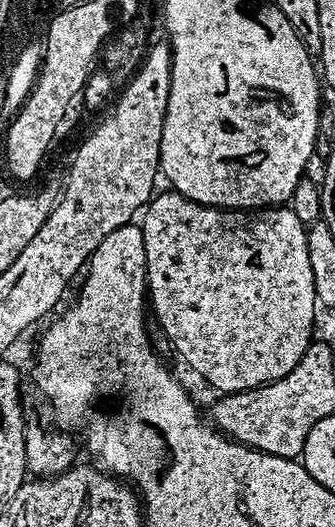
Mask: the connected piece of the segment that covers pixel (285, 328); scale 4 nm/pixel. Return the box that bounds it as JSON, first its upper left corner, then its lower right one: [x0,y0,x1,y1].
[142,191,318,395]

